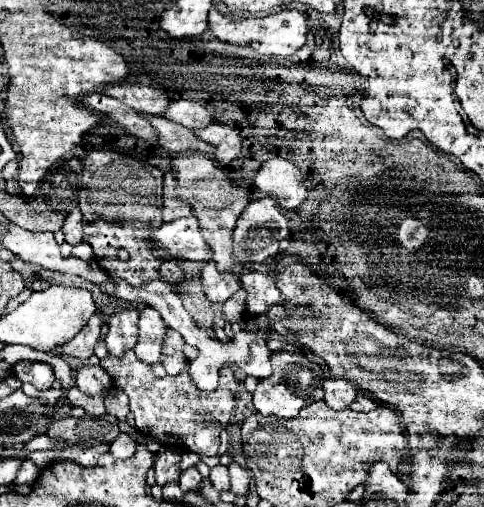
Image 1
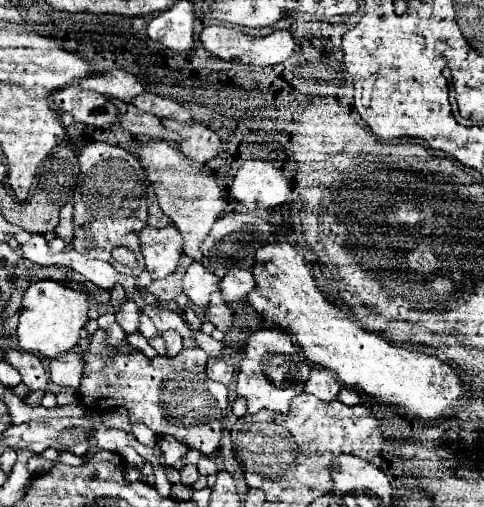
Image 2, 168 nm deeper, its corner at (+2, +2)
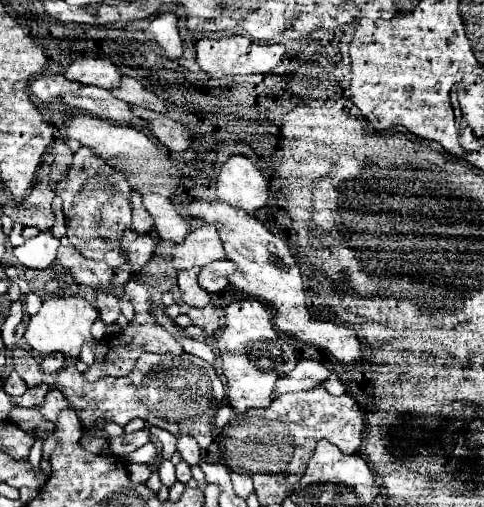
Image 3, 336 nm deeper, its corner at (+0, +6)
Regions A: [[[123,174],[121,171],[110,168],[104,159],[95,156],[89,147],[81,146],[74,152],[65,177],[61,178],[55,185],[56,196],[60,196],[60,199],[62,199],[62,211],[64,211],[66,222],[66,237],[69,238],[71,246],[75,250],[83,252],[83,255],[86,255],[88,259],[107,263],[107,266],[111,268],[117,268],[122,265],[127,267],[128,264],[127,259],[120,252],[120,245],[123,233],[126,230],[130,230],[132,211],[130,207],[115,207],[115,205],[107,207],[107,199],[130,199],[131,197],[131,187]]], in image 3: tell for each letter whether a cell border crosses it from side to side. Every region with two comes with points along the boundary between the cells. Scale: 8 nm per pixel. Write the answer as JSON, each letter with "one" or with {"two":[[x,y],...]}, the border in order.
{"A":"one"}

